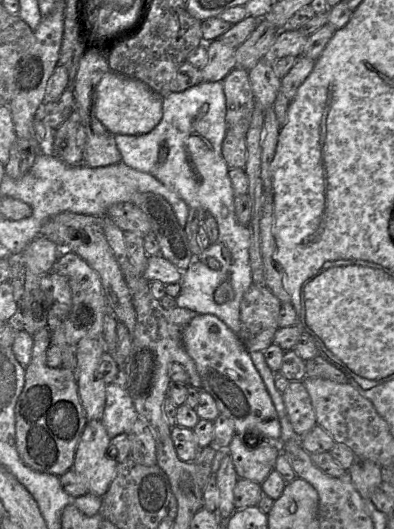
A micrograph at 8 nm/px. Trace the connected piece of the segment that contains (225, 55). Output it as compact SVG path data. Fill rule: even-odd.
M216 39L207 44L208 59L202 69L203 81L223 81L231 70L236 67L236 48Z

